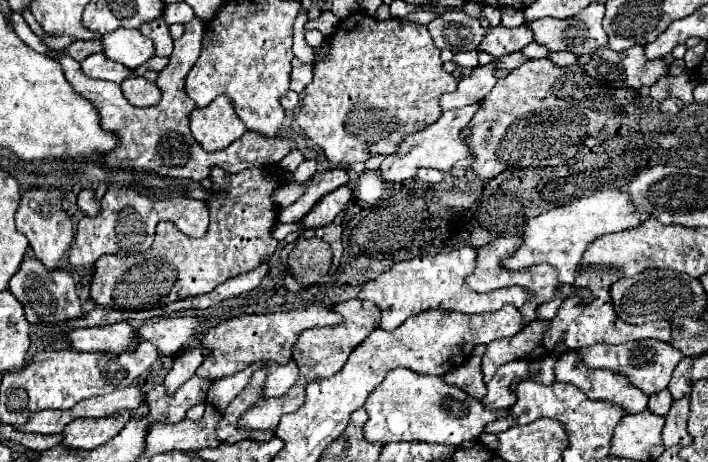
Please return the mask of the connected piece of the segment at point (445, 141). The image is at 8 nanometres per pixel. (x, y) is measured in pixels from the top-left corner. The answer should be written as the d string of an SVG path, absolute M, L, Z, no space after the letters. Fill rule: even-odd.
M480 102L470 104L468 108L456 108L456 110L448 110L442 114L442 118L438 122L434 122L432 126L428 126L428 130L420 132L420 134L410 134L402 144L400 150L396 154L386 156L386 160L380 166L382 178L386 182L402 182L408 180L412 176L416 176L418 168L436 168L436 170L450 170L460 158L472 156L468 140L462 138L462 132L468 128L472 116L478 112Z

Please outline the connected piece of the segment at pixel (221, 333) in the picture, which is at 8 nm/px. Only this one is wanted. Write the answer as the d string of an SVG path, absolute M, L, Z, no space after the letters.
M312 304L306 308L298 308L298 310L288 310L288 312L252 314L252 316L224 320L202 334L202 340L198 346L208 350L208 354L206 354L204 362L200 364L200 368L196 370L196 376L214 382L214 380L230 376L234 372L240 372L240 370L252 366L254 362L288 364L290 356L292 356L292 344L304 330L314 328L314 326L332 326L332 324L340 324L340 322L342 322L342 318L322 304Z

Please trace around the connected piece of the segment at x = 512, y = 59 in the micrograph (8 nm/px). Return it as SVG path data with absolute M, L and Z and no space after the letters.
M516 52L516 54L510 54L510 56L504 56L504 58L498 58L498 68L506 68L506 70L514 70L518 66L522 66L528 58L522 54L522 52Z

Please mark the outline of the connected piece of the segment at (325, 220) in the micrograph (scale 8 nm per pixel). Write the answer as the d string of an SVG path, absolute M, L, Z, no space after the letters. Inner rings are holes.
M340 186L334 192L326 194L312 208L312 212L308 216L304 216L304 220L302 220L304 228L318 228L318 226L330 224L338 216L338 212L342 212L346 208L350 198L352 198L352 190L348 186Z

